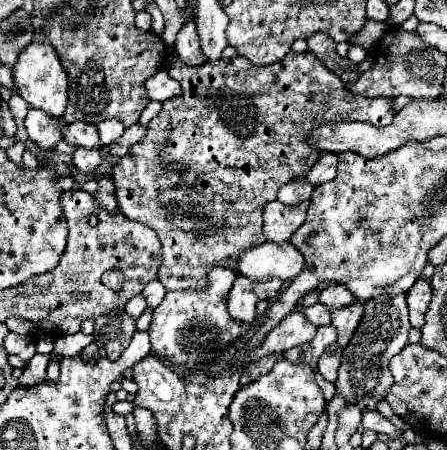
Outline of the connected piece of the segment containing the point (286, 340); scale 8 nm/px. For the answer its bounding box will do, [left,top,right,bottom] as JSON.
[245,310,315,364]

